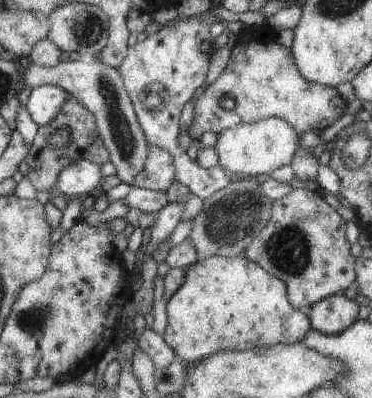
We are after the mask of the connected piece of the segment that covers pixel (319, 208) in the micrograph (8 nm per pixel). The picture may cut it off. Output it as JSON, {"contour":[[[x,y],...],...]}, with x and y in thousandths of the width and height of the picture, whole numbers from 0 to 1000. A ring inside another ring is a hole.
{"contour":[[[788,475],[766,495],[731,505],[723,560],[696,580],[696,590],[669,611],[648,643],[755,701],[766,711],[777,759],[801,776],[828,779],[874,746],[927,734],[957,706],[957,648],[944,638],[946,616],[930,601],[930,575],[933,558],[858,485],[828,475]]]}

